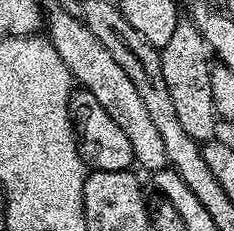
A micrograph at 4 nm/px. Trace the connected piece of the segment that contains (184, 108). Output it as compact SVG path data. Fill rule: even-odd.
M191 19L178 20L171 40L160 49L164 82L171 94L179 123L198 143L214 138L217 116L211 99L211 50Z

